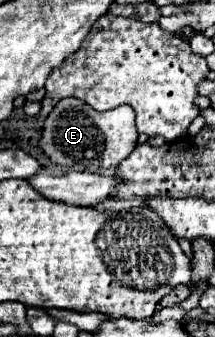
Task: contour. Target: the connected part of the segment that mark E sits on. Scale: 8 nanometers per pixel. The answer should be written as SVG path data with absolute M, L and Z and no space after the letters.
M69 97L59 101L47 115L39 131L39 147L43 153L61 167L77 167L97 173L101 167L119 165L127 159L137 145L135 111L129 105L119 105L111 111L95 111L85 101Z

